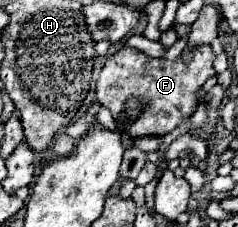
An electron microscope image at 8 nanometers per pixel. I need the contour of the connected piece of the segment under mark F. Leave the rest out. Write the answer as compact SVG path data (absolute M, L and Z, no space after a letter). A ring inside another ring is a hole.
M210 44L194 46L192 48L192 60L182 62L180 58L176 60L164 60L164 58L150 58L144 52L122 46L114 56L110 56L100 72L100 78L96 82L96 100L112 110L112 116L122 116L124 114L124 104L128 98L142 98L146 104L146 110L142 116L134 122L128 124L128 132L134 138L142 136L166 136L172 132L184 118L188 118L196 110L196 92L202 88L202 84L214 76L212 60L214 52Z

